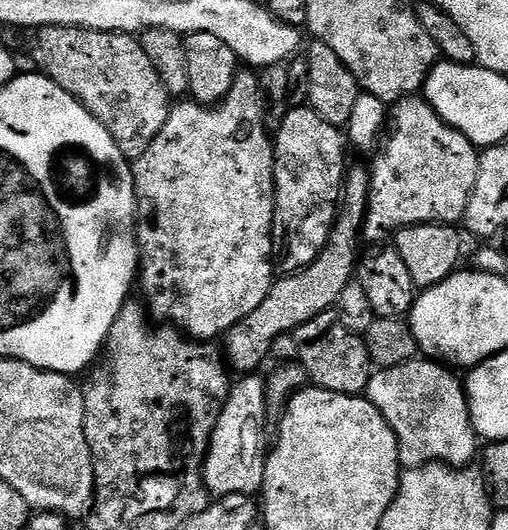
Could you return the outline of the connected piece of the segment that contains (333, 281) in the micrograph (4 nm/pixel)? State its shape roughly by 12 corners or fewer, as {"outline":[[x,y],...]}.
{"outline":[[370,169],[346,171],[319,258],[282,275],[225,333],[234,373],[336,309],[357,271]]}

